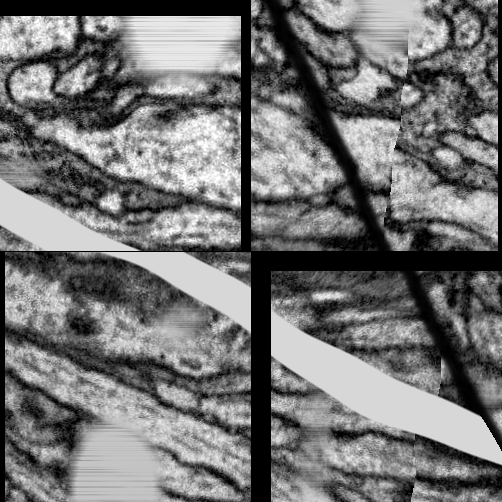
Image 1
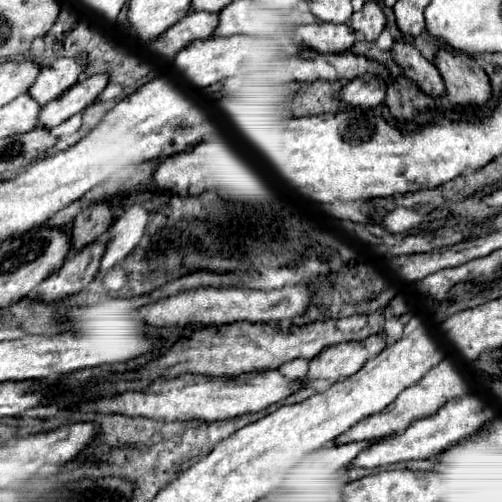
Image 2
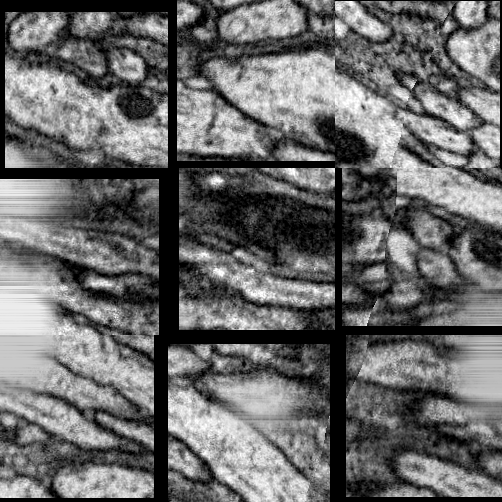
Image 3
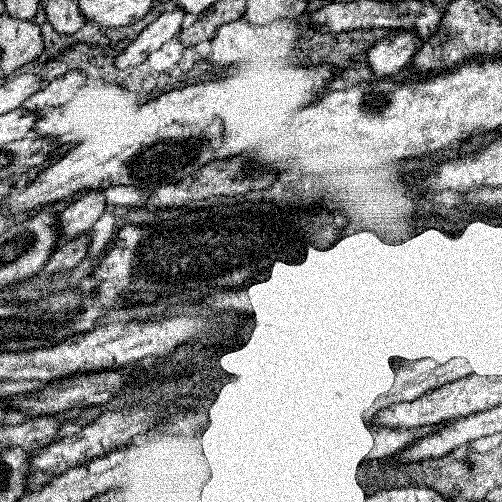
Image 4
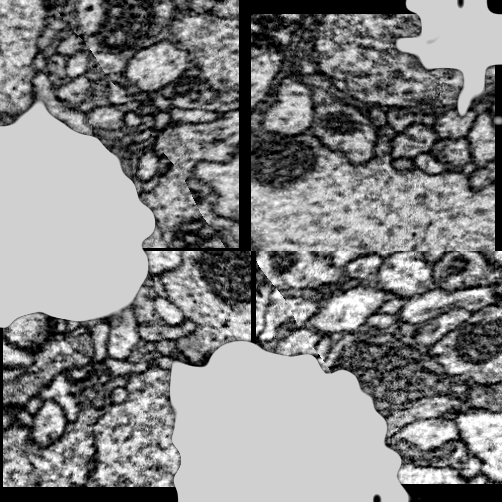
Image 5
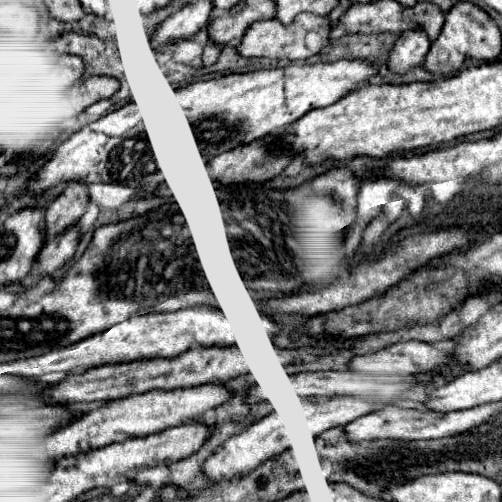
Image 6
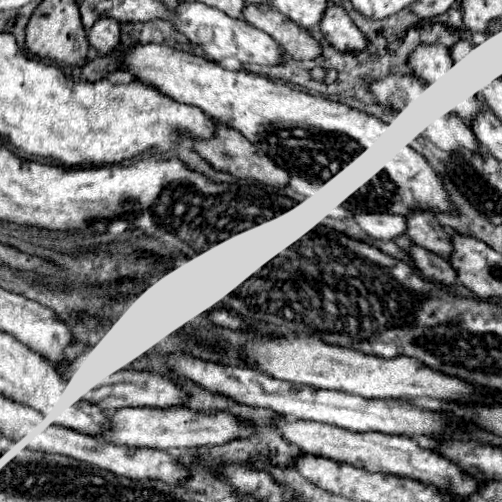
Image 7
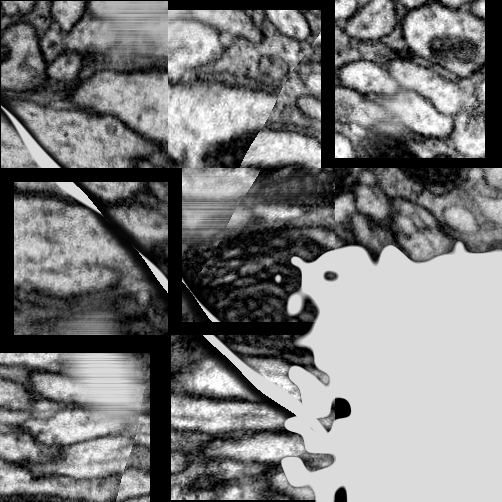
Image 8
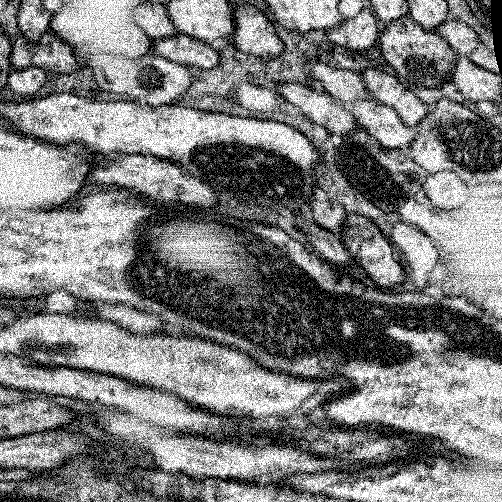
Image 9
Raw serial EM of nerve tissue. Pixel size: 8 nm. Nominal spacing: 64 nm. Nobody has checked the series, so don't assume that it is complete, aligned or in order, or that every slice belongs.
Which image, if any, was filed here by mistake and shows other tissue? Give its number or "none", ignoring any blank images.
5

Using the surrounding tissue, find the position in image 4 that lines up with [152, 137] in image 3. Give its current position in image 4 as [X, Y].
[358, 139]

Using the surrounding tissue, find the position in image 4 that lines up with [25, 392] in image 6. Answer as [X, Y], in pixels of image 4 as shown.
[37, 394]

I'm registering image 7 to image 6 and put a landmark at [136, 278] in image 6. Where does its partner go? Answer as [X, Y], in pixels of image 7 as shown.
[362, 309]

